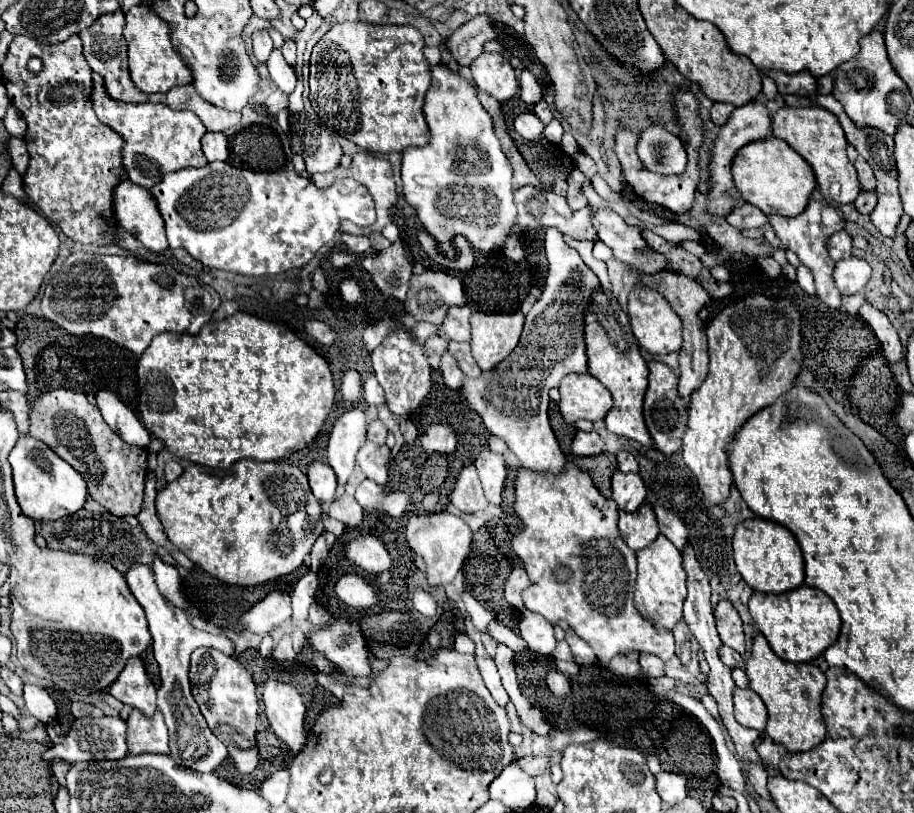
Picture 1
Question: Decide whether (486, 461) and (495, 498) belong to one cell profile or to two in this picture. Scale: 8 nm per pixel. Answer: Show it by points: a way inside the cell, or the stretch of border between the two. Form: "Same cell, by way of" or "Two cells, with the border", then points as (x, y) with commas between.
Same cell, by way of (493, 480)

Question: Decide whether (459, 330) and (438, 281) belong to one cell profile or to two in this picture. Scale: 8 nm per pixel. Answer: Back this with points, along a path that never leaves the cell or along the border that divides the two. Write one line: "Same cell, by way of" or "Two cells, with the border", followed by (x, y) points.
Two cells, with the border (441, 328), (443, 325), (443, 320), (447, 315), (447, 312), (453, 306), (459, 307), (466, 305)

